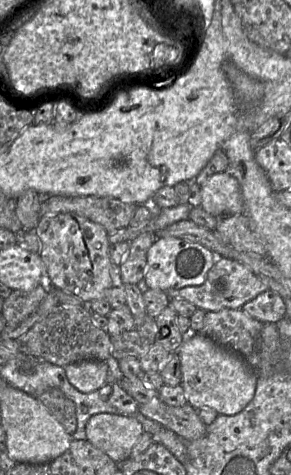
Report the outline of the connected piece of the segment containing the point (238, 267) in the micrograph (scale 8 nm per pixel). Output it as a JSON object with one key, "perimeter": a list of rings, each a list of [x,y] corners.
{"perimeter":[[[217,257],[202,285],[169,289],[166,293],[170,299],[184,299],[196,308],[207,312],[217,312],[225,308],[241,309],[245,303],[268,289],[269,287],[243,264],[229,258]]]}

